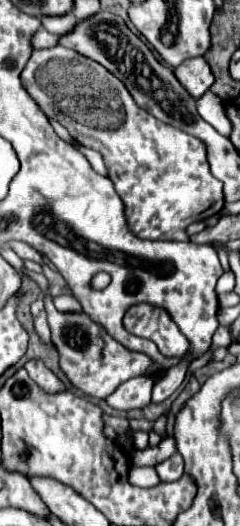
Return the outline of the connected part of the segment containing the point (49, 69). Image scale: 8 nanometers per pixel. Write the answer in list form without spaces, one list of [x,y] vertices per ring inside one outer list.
[[[62,46],[36,50],[22,70],[22,84],[46,116],[56,118],[74,140],[104,156],[108,178],[114,182],[114,188],[124,202],[126,220],[138,238],[188,240],[186,228],[192,222],[198,222],[198,218],[208,220],[224,208],[223,184],[212,176],[208,168],[206,146],[198,138],[172,128],[138,108],[126,86],[98,62]]]

